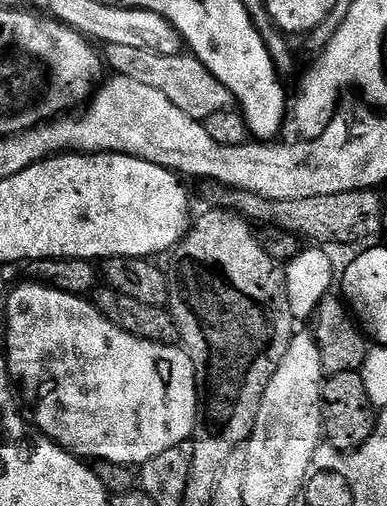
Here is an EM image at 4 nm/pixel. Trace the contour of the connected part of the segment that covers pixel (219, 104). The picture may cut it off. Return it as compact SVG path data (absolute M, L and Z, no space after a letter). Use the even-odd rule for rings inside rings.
M110 43L104 48L103 59L112 74L132 77L151 89L159 89L159 93L165 94L177 108L183 109L187 117L204 121L211 117L211 113L227 111L234 106L233 94L192 53L160 55L147 49Z

